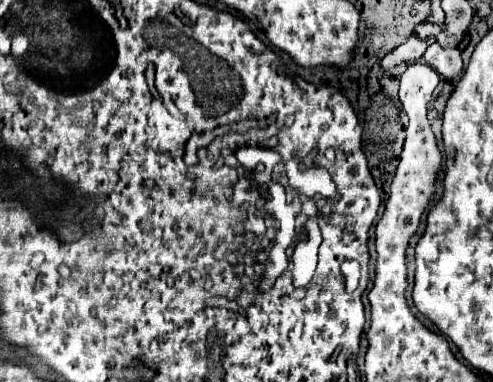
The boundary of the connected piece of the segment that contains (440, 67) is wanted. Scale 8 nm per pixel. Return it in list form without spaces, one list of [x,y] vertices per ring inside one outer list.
[[[437,42],[427,48],[423,58],[427,64],[431,64],[447,80],[455,80],[463,72],[463,62],[461,62],[459,50],[441,48]]]

